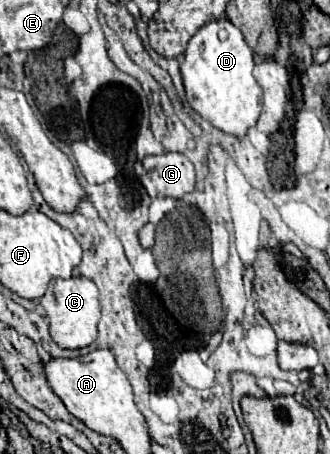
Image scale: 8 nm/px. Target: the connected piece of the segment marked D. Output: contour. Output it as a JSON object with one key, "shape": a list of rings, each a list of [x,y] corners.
{"shape":[[[224,16],[212,20],[190,38],[180,64],[186,100],[218,130],[232,136],[244,136],[246,130],[256,124],[262,110],[262,88],[256,82],[252,68],[254,52],[244,42],[242,32]]]}

